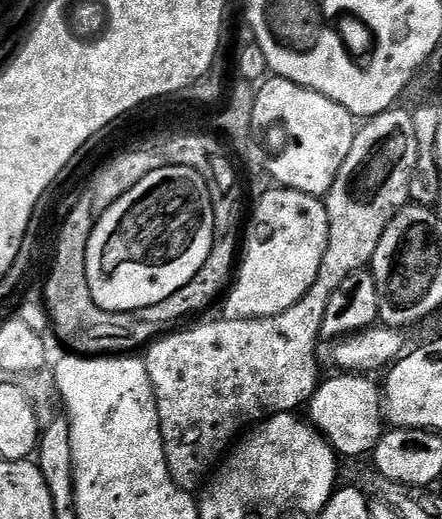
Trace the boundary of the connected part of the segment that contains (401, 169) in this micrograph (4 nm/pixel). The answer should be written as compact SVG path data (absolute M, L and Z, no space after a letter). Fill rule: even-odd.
M395 107L369 118L359 128L352 151L348 151L348 159L344 159L344 167L340 167L340 175L336 175L336 183L332 183L324 198L328 211L328 247L324 251L324 263L320 263L320 275L316 275L316 283L312 283L308 295L280 315L264 319L223 316L222 321L206 321L203 325L194 325L191 329L182 329L179 333L170 333L167 337L162 335L150 341L144 353L146 370L156 395L168 471L181 489L201 490L219 468L239 434L267 417L298 411L317 391L320 376L314 352L322 337L328 299L332 299L332 291L336 291L348 275L367 268L373 262L376 247L380 247L380 239L388 223L392 223L394 216L411 200L410 184L417 157L416 133L407 110Z

